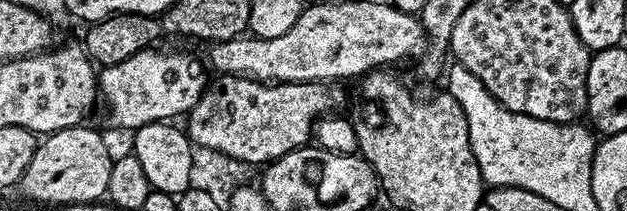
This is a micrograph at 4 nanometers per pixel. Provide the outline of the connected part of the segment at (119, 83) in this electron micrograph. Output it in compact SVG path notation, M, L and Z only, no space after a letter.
M144 49L118 64L101 67L98 89L101 101L110 109L110 122L133 132L144 124L174 120L177 114L189 115L206 91L207 67L190 54L173 54L170 50Z

